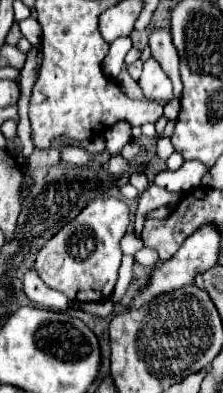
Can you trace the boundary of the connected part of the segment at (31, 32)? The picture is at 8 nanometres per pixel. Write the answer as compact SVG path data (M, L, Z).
M29 17L25 21L19 21L19 27L21 27L21 33L31 41L31 45L39 45L41 27L39 27L39 23L33 17Z

